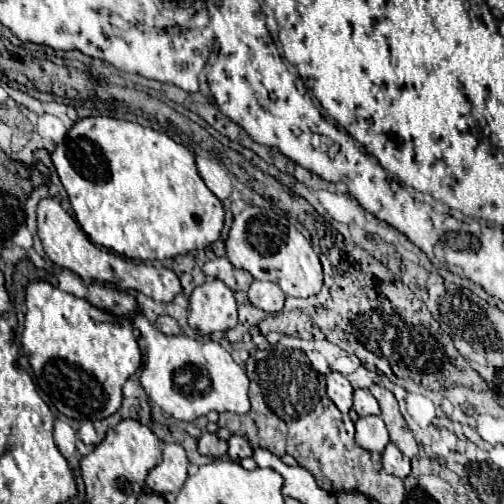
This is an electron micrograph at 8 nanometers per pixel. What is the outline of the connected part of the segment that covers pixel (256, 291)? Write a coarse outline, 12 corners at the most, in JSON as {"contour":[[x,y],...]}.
{"contour":[[255,280],[249,300],[255,308],[275,314],[285,294],[273,282]]}

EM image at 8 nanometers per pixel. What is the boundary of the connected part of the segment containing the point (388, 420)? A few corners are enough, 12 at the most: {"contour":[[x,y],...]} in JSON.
{"contour":[[381,386],[371,394],[381,406],[381,418],[391,442],[415,458],[419,448],[403,420],[395,396]]}

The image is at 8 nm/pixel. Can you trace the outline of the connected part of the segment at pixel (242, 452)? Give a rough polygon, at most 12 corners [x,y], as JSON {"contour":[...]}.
{"contour":[[233,434],[229,454],[237,462],[253,454],[243,436]]}

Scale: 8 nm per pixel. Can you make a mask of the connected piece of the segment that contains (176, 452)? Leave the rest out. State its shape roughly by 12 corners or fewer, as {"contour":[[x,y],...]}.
{"contour":[[165,444],[163,460],[149,472],[157,494],[179,492],[189,460],[179,444]]}

